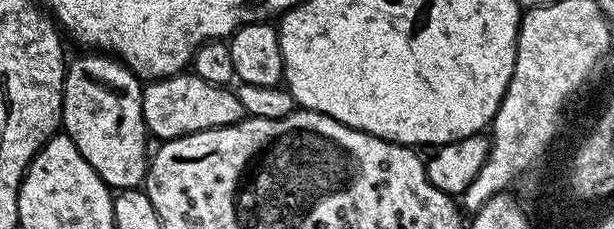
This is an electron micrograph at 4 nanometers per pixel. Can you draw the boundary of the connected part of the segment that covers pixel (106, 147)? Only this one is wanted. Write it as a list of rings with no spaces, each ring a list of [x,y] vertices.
[[[100,51],[85,52],[85,57],[80,57],[76,62],[67,66],[64,74],[64,119],[62,122],[63,132],[67,133],[68,138],[74,143],[74,147],[78,147],[78,151],[82,155],[82,159],[86,159],[86,163],[90,163],[90,167],[94,167],[94,171],[104,180],[113,190],[137,188],[143,182],[144,174],[148,171],[149,158],[146,155],[146,141],[149,134],[144,127],[144,116],[142,115],[142,81],[135,73],[128,70],[128,66],[123,61],[112,55],[105,55]]]

